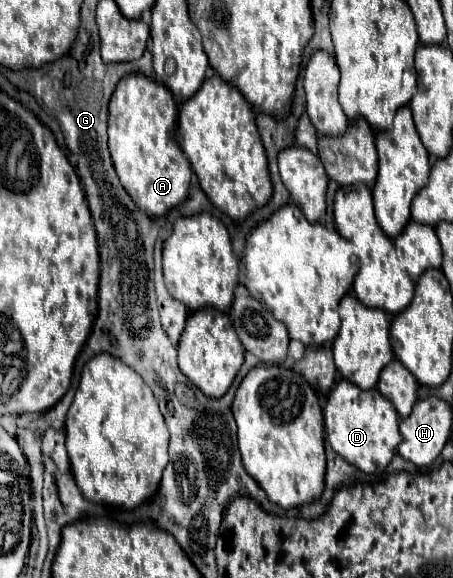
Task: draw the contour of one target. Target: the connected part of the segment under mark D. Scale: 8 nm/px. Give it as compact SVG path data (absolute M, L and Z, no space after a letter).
M339 380L327 396L323 420L331 448L349 464L367 474L381 474L387 468L399 444L399 414L379 390L361 390L349 380Z

